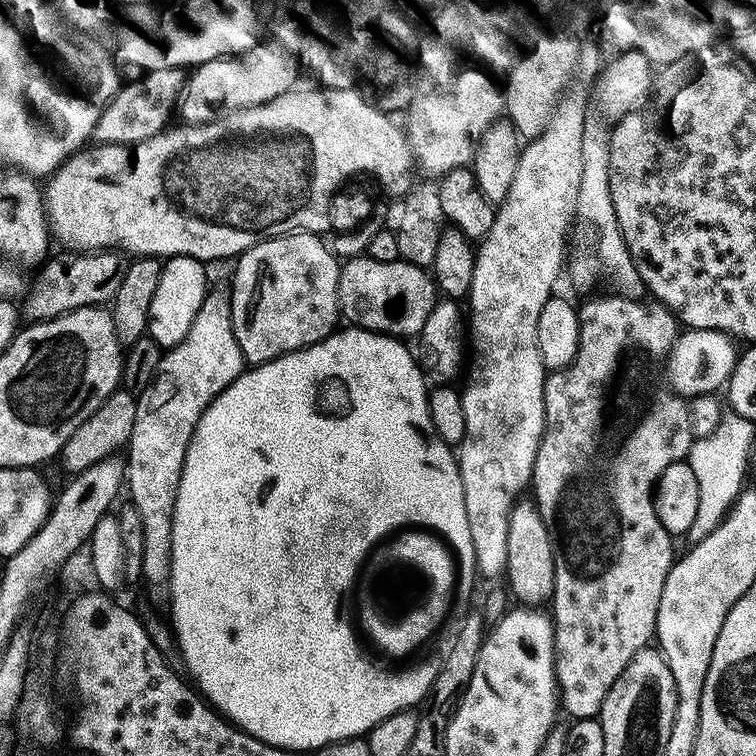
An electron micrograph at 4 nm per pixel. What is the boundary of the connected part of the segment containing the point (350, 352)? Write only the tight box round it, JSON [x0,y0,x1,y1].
[171,326,478,746]

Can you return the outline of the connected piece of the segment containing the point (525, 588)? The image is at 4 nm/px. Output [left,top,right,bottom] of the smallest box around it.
[506,499,554,606]

